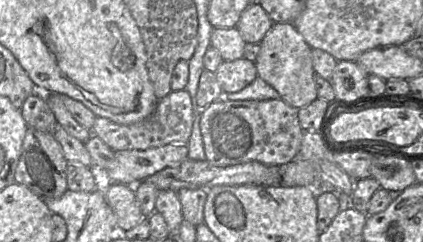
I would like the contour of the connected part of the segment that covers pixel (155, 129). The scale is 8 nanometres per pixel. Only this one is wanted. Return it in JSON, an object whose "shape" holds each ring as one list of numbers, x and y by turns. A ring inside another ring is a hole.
{"shape":[[186,89,171,91,156,105,154,111,139,122,122,125,107,118,98,117,91,129,92,135,99,137,113,151,145,150,170,143,187,143,194,123,191,96]]}

